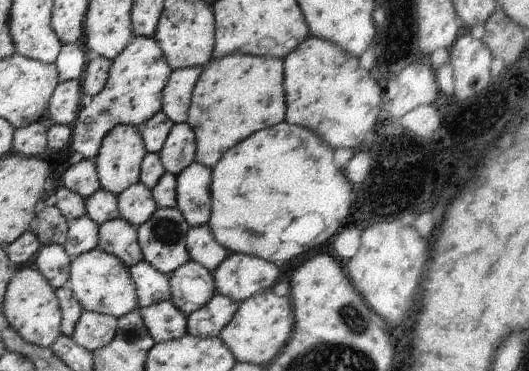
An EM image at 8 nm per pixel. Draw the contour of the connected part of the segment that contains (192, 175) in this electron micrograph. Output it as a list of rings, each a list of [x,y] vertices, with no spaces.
[[[195,162],[178,178],[179,210],[191,227],[208,225],[212,218],[212,170]]]

